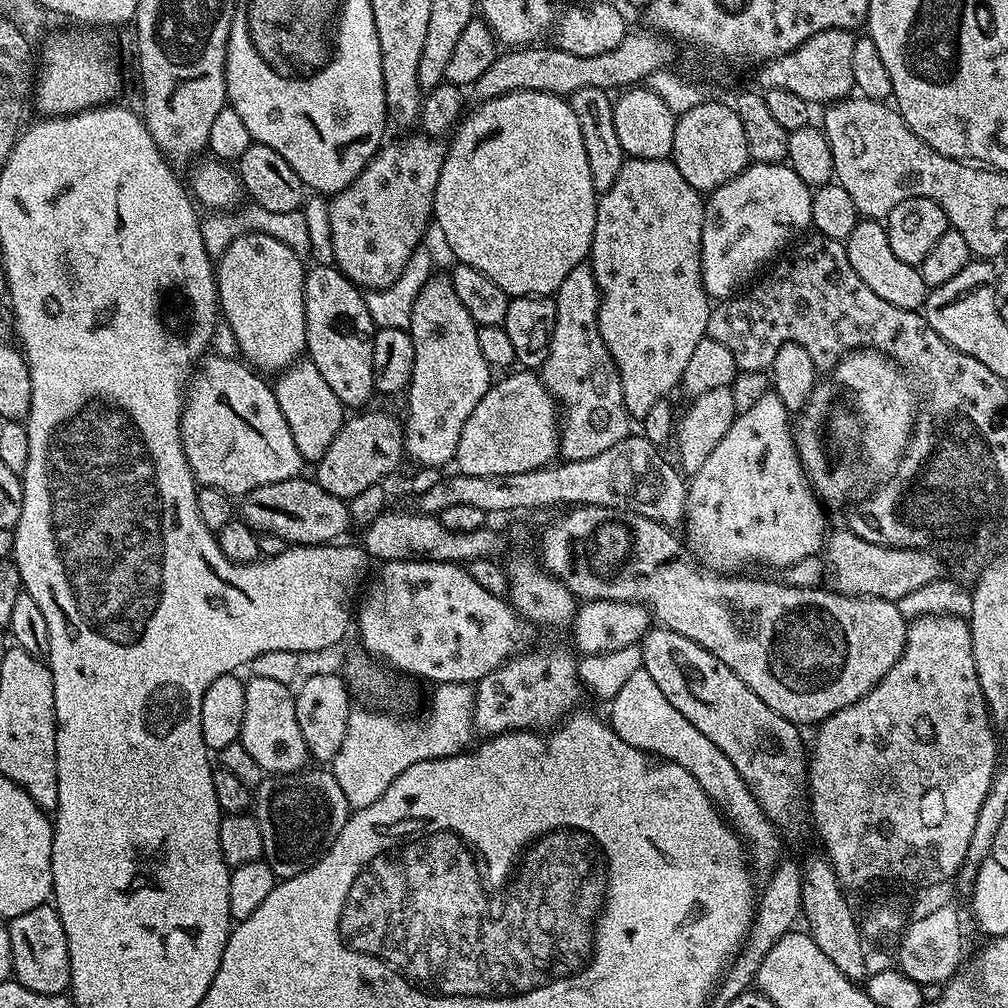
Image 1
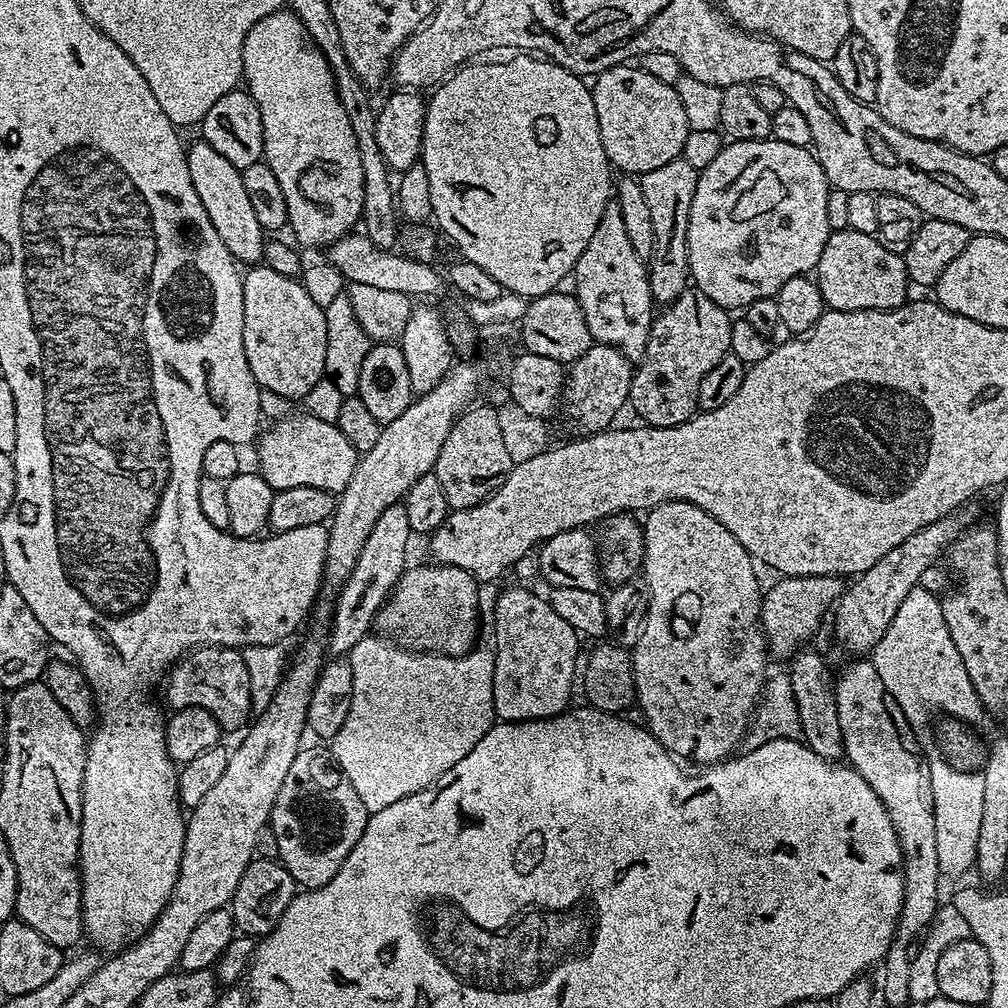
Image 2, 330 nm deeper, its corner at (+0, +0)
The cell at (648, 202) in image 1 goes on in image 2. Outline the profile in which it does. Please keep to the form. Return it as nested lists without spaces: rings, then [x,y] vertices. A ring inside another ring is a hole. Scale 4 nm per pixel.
[[[681,158],[666,162],[666,166],[658,166],[658,170],[650,170],[639,177],[642,194],[646,194],[650,209],[650,219],[654,221],[654,254],[646,264],[648,281],[652,299],[660,306],[673,304],[690,284],[686,230],[690,202],[694,202],[697,175],[698,170]]]

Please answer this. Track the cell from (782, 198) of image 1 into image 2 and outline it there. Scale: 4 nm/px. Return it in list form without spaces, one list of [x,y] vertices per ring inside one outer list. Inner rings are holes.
[[[771,138],[767,140],[737,140],[725,143],[724,149],[706,166],[696,178],[694,190],[694,202],[690,202],[690,218],[686,230],[686,242],[688,243],[688,271],[691,283],[695,291],[706,294],[710,302],[729,310],[743,310],[750,306],[750,302],[758,302],[762,298],[775,298],[778,290],[790,282],[790,278],[808,276],[815,273],[818,266],[818,258],[822,258],[822,250],[828,241],[830,231],[826,222],[826,198],[830,191],[830,185],[820,163],[808,148],[802,146],[789,146],[786,142],[778,142]]]

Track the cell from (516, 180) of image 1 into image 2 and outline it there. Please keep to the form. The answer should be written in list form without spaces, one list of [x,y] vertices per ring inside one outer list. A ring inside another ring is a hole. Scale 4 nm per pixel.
[[[516,54],[513,60],[500,60],[497,64],[469,62],[456,69],[447,80],[443,81],[427,97],[424,110],[424,141],[420,147],[426,178],[430,178],[430,202],[435,223],[440,223],[439,231],[449,236],[456,243],[456,248],[463,259],[482,266],[499,282],[501,289],[519,296],[535,298],[548,292],[555,292],[564,279],[573,275],[586,242],[594,235],[594,230],[602,218],[602,210],[610,203],[614,192],[614,176],[602,146],[602,134],[598,130],[598,114],[594,110],[592,89],[576,77],[575,71],[563,68],[560,64],[536,54]]]

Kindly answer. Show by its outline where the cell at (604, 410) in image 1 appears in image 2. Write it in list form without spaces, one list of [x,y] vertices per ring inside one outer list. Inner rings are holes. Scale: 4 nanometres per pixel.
[[[610,202],[606,210],[602,210],[602,218],[594,230],[594,235],[590,237],[590,242],[586,242],[586,250],[582,250],[582,258],[578,258],[576,263],[575,280],[574,295],[582,306],[582,314],[586,314],[586,326],[590,326],[593,341],[614,346],[629,360],[639,362],[646,350],[646,342],[652,329],[654,301],[645,261],[640,260],[638,254],[634,254],[634,246],[630,246],[630,238],[626,234],[625,224],[622,223],[622,210],[619,204]]]

